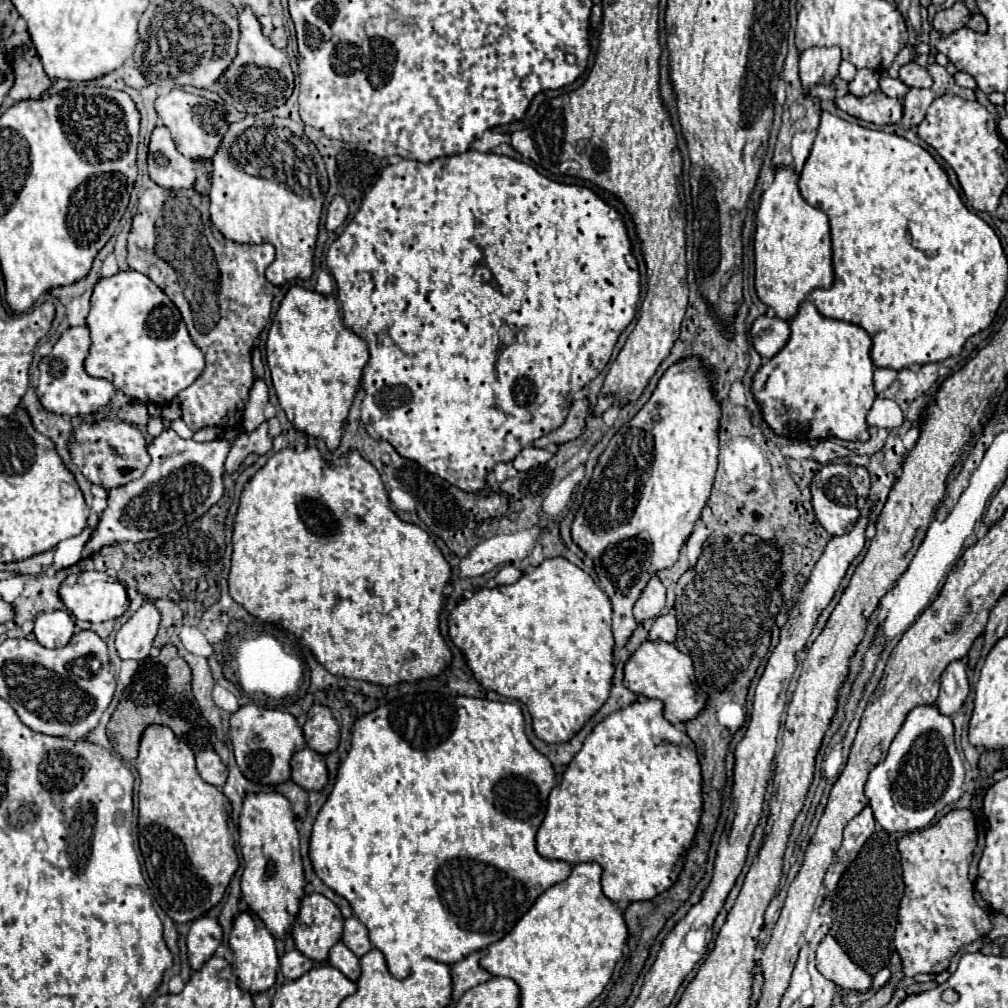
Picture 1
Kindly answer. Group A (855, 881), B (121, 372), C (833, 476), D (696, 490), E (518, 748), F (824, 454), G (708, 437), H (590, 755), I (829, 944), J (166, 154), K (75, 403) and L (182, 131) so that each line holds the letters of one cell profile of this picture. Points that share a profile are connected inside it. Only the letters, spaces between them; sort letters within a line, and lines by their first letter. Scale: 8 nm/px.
A
B
C
D G
E
F
H
I
J
K
L

